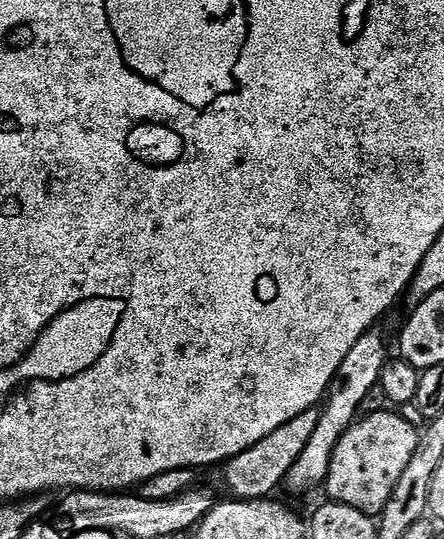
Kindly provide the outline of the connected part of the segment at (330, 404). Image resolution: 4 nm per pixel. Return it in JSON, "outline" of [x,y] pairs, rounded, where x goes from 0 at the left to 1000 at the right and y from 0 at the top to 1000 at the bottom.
{"outline":[[[847,612],[824,614],[793,642],[793,651],[784,653],[784,660],[775,664],[775,673],[761,685],[761,699],[748,707],[736,735],[718,759],[712,796],[703,801],[694,826],[651,870],[640,896],[642,907],[649,905],[658,915],[676,917],[707,898],[721,902],[732,896],[748,839],[755,837],[766,809],[804,777],[811,748],[827,735],[829,725],[851,712],[856,690],[872,668],[874,657],[869,657],[865,631],[847,618]]]}

